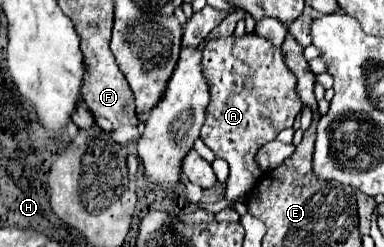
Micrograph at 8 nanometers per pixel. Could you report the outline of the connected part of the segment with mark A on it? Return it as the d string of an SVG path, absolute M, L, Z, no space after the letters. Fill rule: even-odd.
M245 34L243 38L229 36L229 38L209 40L203 48L201 66L203 66L203 76L207 80L207 86L209 86L209 104L205 108L205 124L201 126L201 140L215 152L215 156L227 160L229 168L231 168L229 178L227 178L227 194L225 194L225 198L231 206L217 212L215 220L217 222L237 222L241 216L237 214L233 204L237 200L241 200L245 194L249 194L249 190L253 190L253 184L257 184L257 180L261 178L261 168L255 162L257 150L265 142L275 140L275 136L281 130L291 128L293 120L301 112L303 104L301 104L301 100L297 100L297 94L293 92L293 88L295 88L293 74L285 68L281 48L275 48L269 40L265 40L257 34Z

